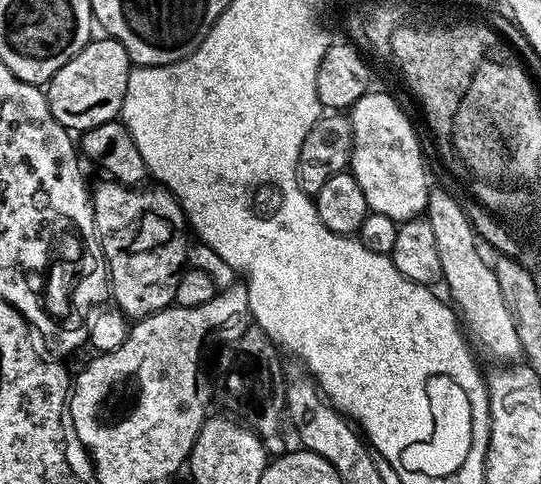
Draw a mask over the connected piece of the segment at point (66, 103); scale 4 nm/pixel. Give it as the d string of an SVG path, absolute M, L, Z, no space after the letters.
M108 36L94 37L75 57L67 60L47 84L49 107L55 120L70 132L90 130L95 124L114 121L123 108L123 96L127 96L130 69L127 48L123 48L119 40Z

